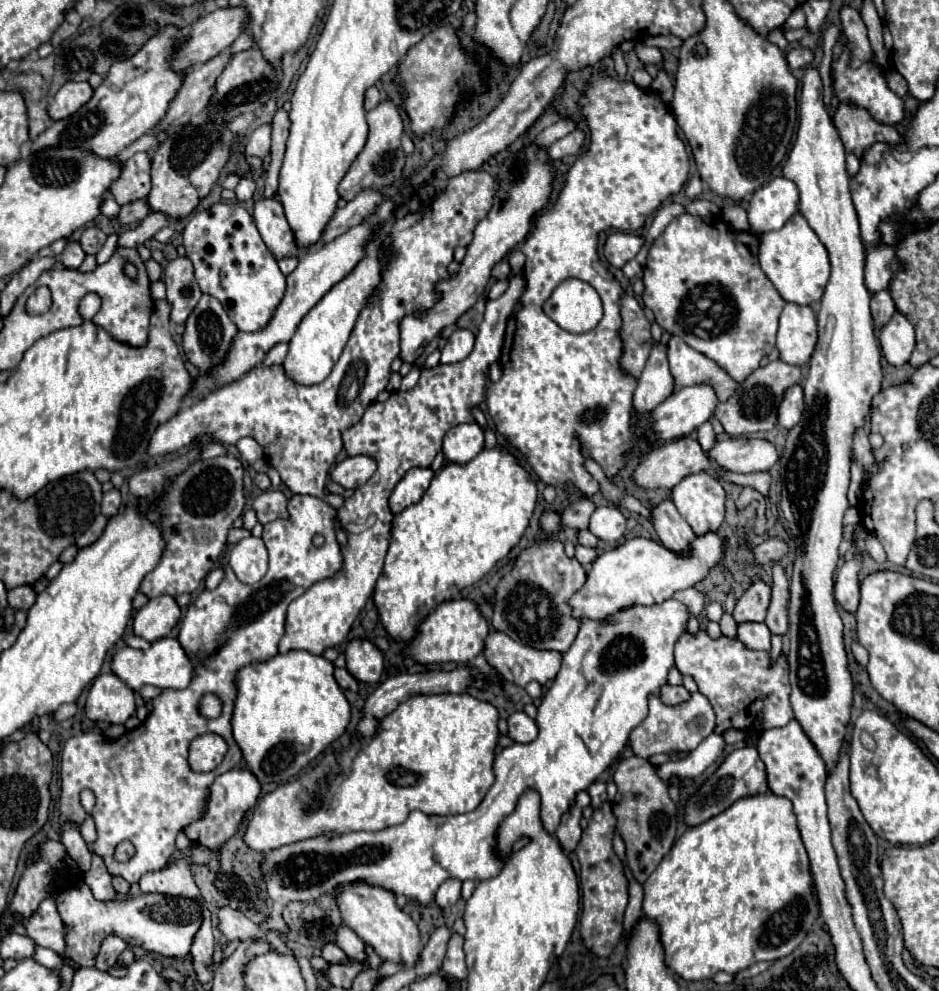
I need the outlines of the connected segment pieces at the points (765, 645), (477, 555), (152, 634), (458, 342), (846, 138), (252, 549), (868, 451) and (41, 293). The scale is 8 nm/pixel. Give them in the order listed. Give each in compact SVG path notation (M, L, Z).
M746 621L738 625L738 639L750 649L770 649L770 629L764 623Z
M502 445L492 449L484 447L472 461L464 465L446 463L434 475L424 497L394 517L392 541L386 553L382 575L378 577L374 589L374 603L388 633L394 639L410 641L416 635L418 623L428 613L432 613L442 601L456 597L464 587L480 581L520 541L530 523L536 501L536 481Z
M174 597L150 599L142 609L134 613L134 619L132 619L134 635L150 643L158 641L170 635L178 619L180 619L180 607L176 605Z
M456 329L450 335L446 347L442 349L440 363L458 363L470 355L472 347L474 347L474 335L468 329Z
M838 103L834 113L834 125L846 151L852 151L858 157L862 157L864 149L868 149L876 141L884 141L890 145L902 143L902 135L892 125L876 121L866 109L854 103Z
M250 535L242 539L238 545L234 545L230 553L230 567L242 583L258 583L268 569L268 553L264 541Z
M858 429L856 431L856 437L854 437L854 457L856 461L868 471L868 473L878 473L880 471L880 463L876 461L874 457L874 451L872 451L872 445L868 441L868 435L864 429Z
M41 286L35 290L26 303L26 310L31 315L45 313L52 305L51 293L46 286Z

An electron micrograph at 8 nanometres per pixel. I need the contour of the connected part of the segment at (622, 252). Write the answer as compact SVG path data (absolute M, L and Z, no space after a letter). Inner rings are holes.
M616 231L616 233L610 233L604 243L604 257L608 259L610 265L622 267L626 261L638 255L642 245L644 245L644 239L640 235Z

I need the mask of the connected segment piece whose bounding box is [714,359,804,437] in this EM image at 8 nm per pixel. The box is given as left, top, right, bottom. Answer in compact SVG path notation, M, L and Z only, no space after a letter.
M772 361L766 367L758 367L744 383L740 383L740 389L724 401L716 405L714 417L724 425L724 431L730 437L746 435L746 433L756 433L756 431L770 431L776 427L776 407L780 403L780 397L788 385L800 383L802 381L802 367L792 367L784 361Z

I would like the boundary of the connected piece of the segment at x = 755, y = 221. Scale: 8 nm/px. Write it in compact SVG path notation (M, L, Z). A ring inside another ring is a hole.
M776 177L754 191L748 207L748 221L754 233L780 229L798 211L798 189L792 181Z

